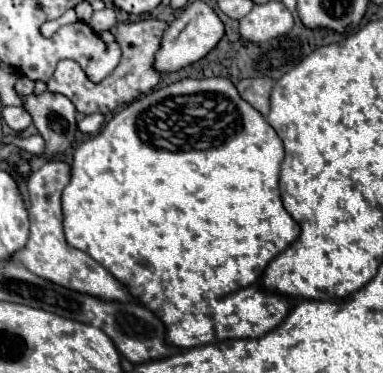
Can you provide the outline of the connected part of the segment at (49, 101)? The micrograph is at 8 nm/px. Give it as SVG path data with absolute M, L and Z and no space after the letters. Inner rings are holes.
M44 92L40 96L26 96L24 108L32 114L34 126L46 140L46 154L58 154L72 146L76 140L76 108L74 104L62 96Z

